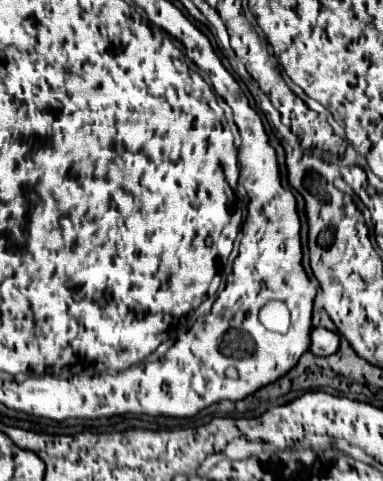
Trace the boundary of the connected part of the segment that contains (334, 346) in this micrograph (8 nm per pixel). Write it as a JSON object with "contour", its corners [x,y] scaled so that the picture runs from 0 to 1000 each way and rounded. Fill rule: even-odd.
{"contour":[[[820,682],[815,694],[815,719],[809,728],[825,736],[825,740],[867,740],[883,732],[883,719],[888,719],[888,694],[867,690],[867,686],[851,686],[851,682]]]}

